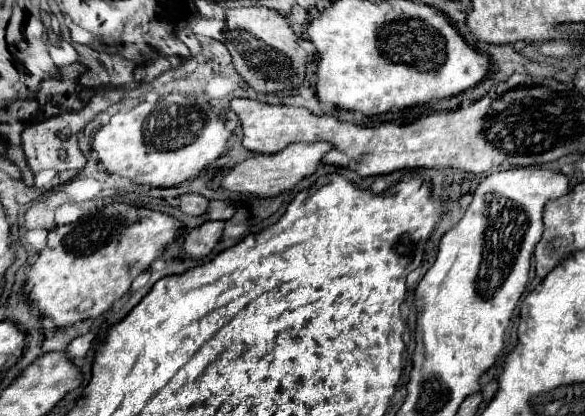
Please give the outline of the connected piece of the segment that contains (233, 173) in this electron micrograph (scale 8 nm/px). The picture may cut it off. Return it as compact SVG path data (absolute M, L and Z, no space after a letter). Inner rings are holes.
M297 143L297 145L289 145L283 151L273 153L273 155L253 155L223 173L221 189L231 191L231 193L251 195L253 199L271 199L281 193L295 191L295 187L303 179L307 179L309 175L313 175L317 171L317 167L321 165L321 159L329 151L331 151L331 143L313 143L313 145Z

